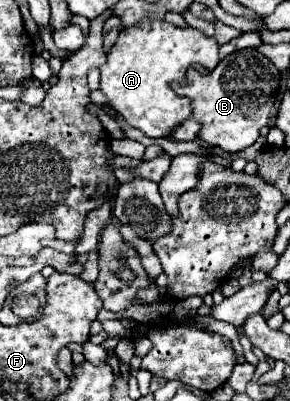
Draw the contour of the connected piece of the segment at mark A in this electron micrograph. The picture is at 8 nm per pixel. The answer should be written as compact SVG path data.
M142 21L138 27L120 31L118 41L100 69L100 91L106 95L108 105L144 135L170 137L174 129L192 115L188 97L176 95L170 83L182 85L186 69L194 63L208 69L218 65L218 43L212 37L192 27L180 29L166 21Z

